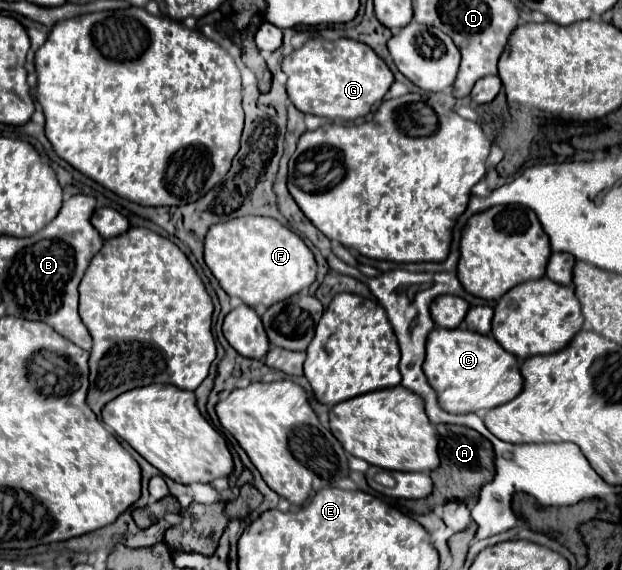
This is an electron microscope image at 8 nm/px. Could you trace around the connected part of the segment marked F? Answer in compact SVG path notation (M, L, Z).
M253 215L241 217L241 219L231 219L227 223L209 227L207 237L205 237L205 263L227 295L239 297L259 316L262 316L273 303L299 293L303 287L309 287L315 281L315 273L317 273L313 253L309 251L309 247L303 243L303 239L299 235L295 235L291 229L283 227L277 219L253 217Z

